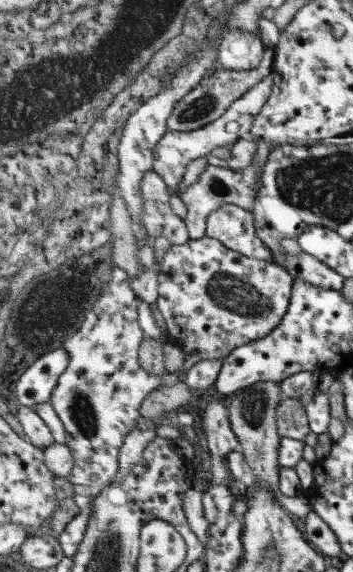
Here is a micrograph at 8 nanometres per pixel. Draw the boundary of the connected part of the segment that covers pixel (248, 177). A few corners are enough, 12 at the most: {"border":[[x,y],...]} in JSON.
{"border":[[264,165],[210,166],[182,192],[190,238],[226,203],[254,213]]}

